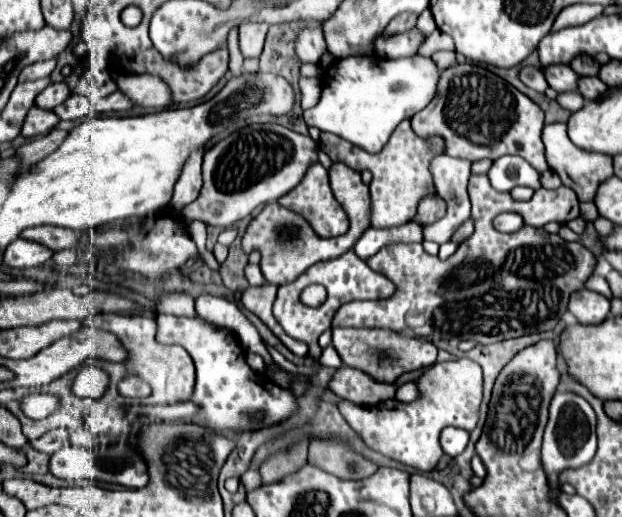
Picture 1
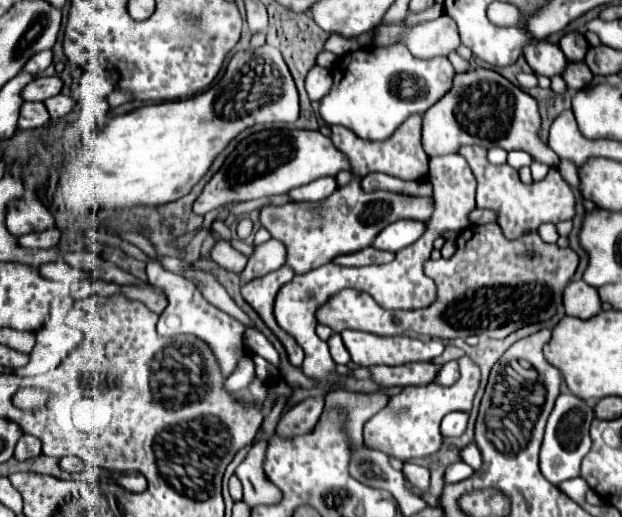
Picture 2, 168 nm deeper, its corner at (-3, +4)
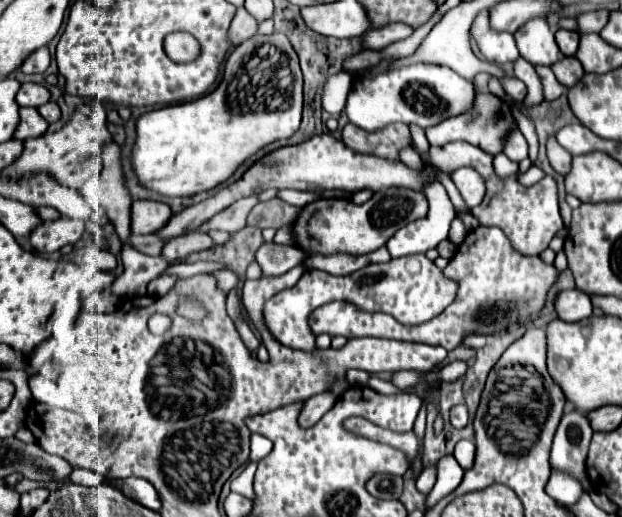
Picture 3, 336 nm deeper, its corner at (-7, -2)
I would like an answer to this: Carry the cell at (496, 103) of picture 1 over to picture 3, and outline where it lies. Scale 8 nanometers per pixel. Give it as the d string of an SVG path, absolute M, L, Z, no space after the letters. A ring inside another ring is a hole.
M479 93L471 113L451 117L451 119L443 121L441 125L425 129L425 133L427 133L427 139L431 145L445 145L451 141L467 141L467 143L483 149L489 155L497 155L503 151L503 141L505 141L511 125L515 125L515 119L511 117L509 105L491 93Z

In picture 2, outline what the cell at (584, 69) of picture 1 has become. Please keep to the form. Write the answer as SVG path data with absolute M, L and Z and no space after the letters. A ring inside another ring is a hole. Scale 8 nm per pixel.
M579 31L565 33L561 37L561 41L559 41L559 47L565 53L567 61L571 61L571 63L583 63L585 61L585 55L589 51L589 43L587 43L585 35L579 33Z

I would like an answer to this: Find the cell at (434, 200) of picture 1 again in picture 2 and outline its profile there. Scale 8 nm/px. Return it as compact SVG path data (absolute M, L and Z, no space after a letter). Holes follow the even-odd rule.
M351 177L343 187L337 187L335 193L325 199L323 205L303 205L303 203L285 203L285 205L265 205L259 211L259 223L271 233L273 239L281 241L287 249L285 265L289 265L295 275L303 275L327 261L333 261L339 255L355 253L369 247L375 235L397 219L417 219L429 221L435 209L433 197L411 197L397 195L391 191L373 191L365 193L361 189L361 179Z

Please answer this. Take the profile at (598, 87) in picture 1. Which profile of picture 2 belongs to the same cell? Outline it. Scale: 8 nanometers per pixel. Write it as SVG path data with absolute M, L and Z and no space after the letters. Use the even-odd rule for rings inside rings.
M569 63L567 71L563 73L563 79L569 89L581 91L583 87L587 87L591 83L593 77L591 77L591 69L585 63Z

